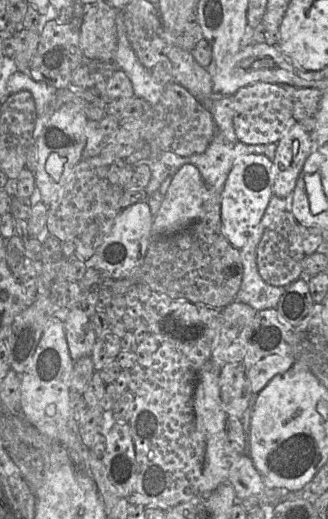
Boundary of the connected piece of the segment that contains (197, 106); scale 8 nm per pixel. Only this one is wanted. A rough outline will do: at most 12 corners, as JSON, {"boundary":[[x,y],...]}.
{"boundary":[[177,82],[155,106],[135,97],[124,120],[147,121],[159,151],[205,152],[210,110]]}

